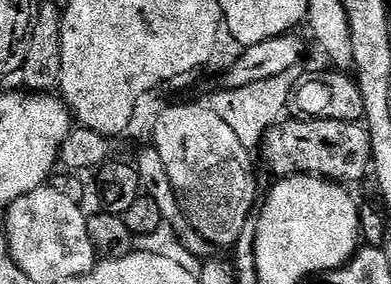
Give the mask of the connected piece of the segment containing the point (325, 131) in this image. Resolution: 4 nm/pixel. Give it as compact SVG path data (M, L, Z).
M295 118L276 123L263 136L262 149L264 160L276 178L287 176L318 176L328 181L335 181L341 186L356 184L364 175L369 175L372 167L372 143L367 127L363 123L351 124L348 120L337 118Z

